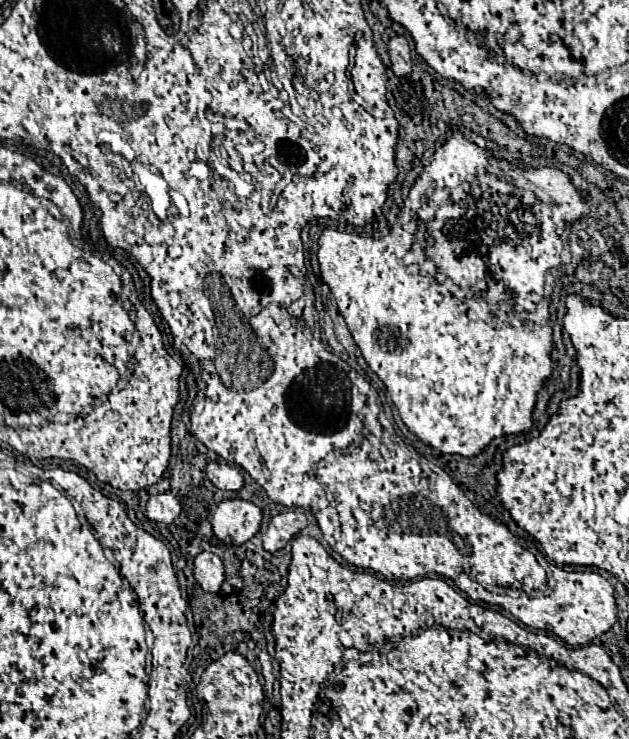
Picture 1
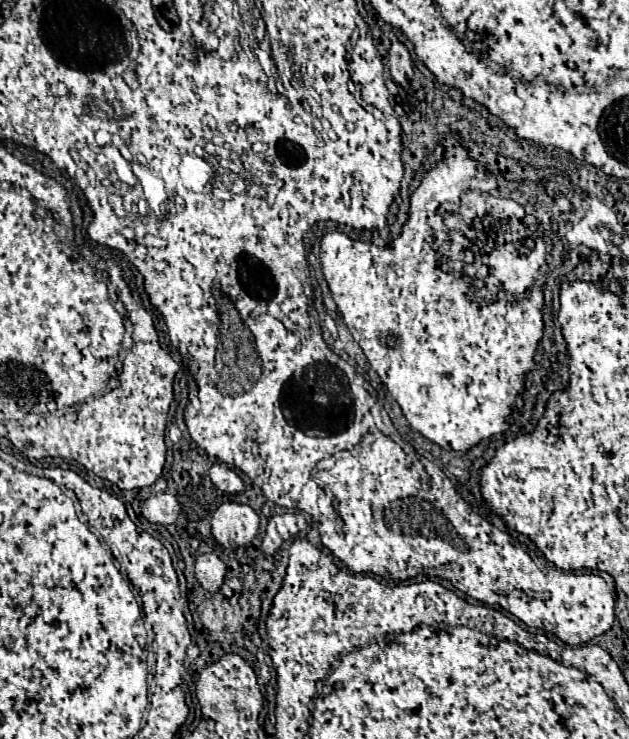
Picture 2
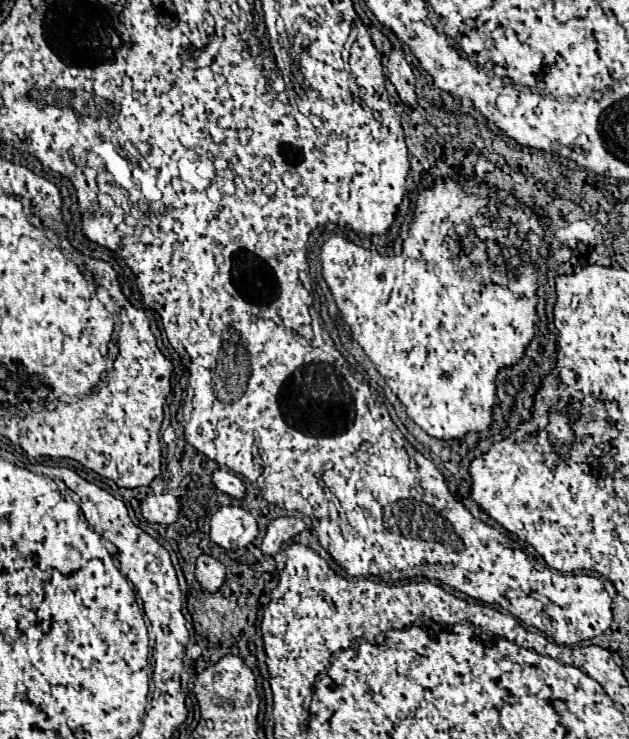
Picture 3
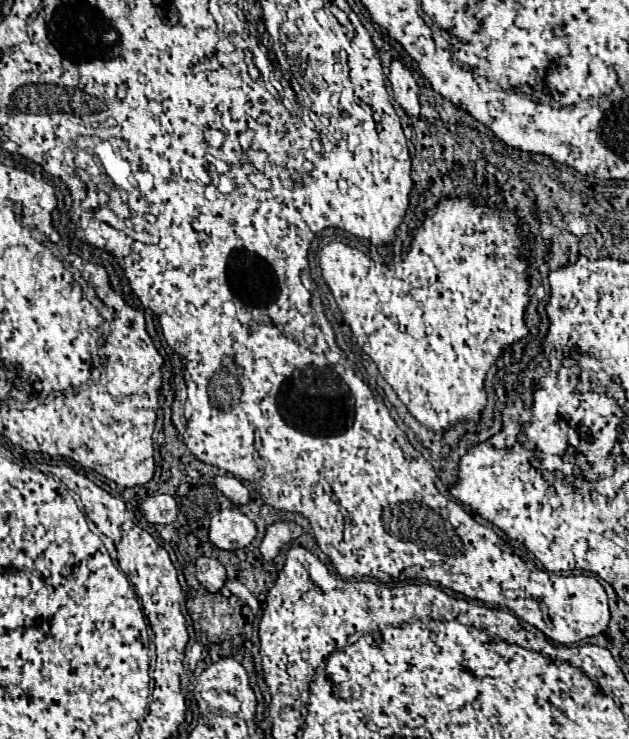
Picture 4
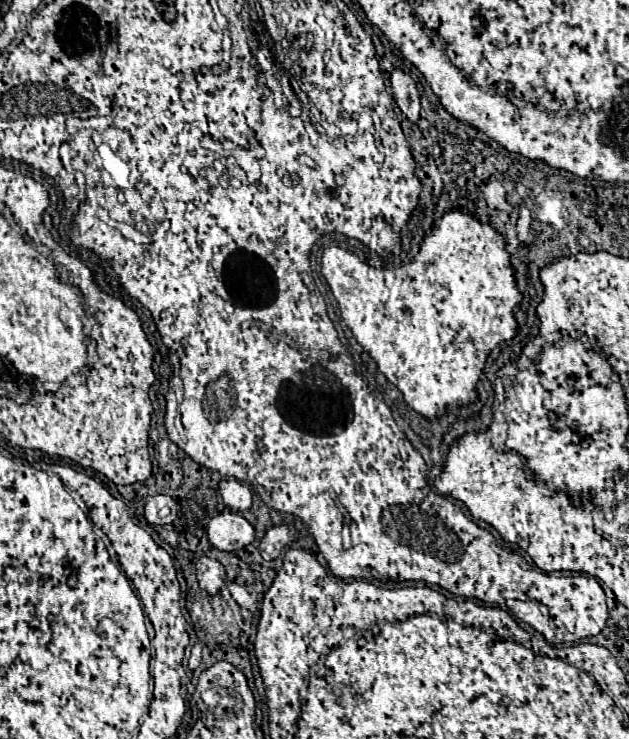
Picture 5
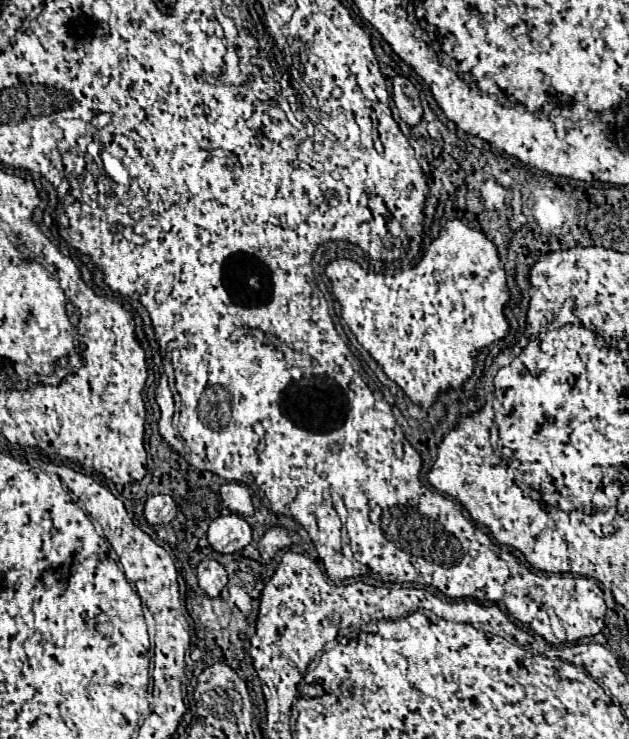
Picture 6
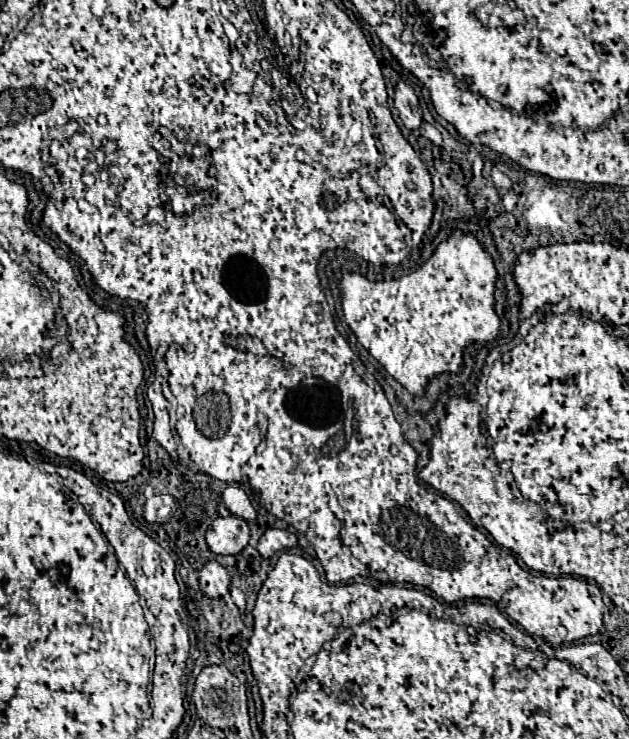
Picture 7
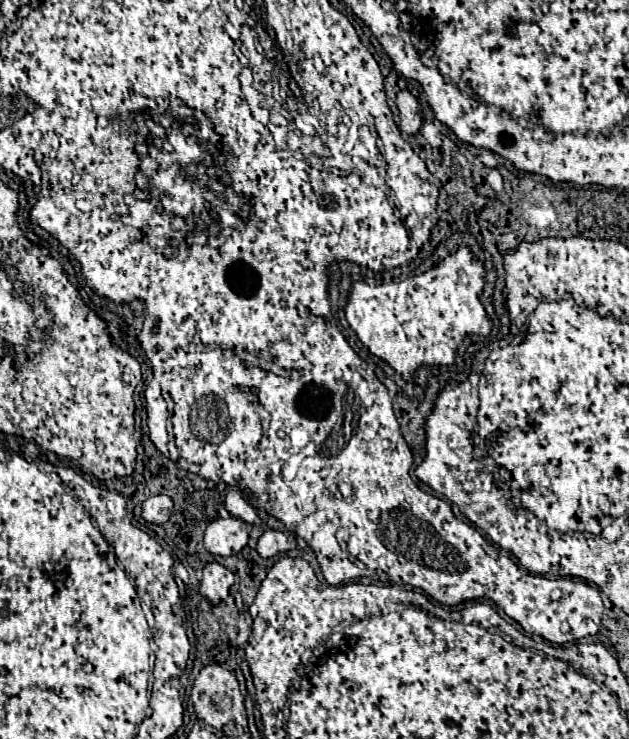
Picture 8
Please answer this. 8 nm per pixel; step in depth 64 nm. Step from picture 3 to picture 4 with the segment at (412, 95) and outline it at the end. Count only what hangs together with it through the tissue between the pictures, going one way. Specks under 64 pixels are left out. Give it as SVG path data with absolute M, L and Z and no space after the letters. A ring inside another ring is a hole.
M394 60L390 66L390 84L394 100L402 106L402 110L408 116L418 116L420 104L418 104L418 86L414 76L406 70L406 66L400 60Z

